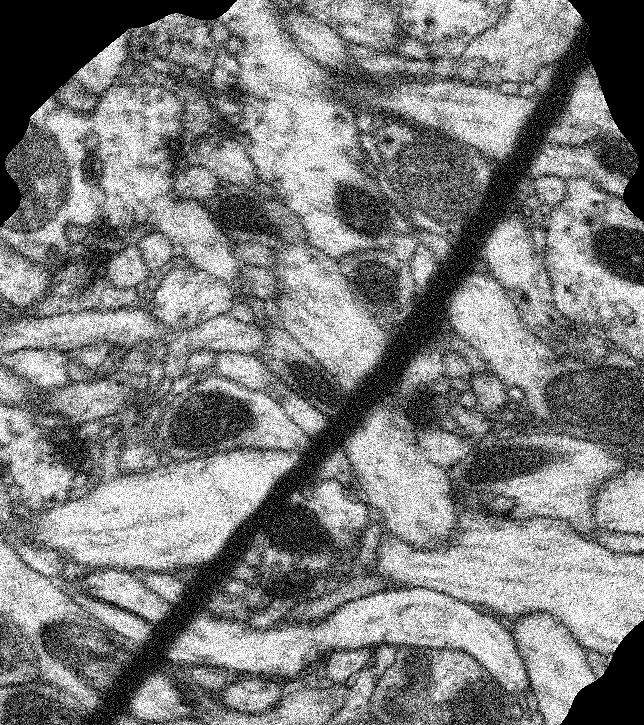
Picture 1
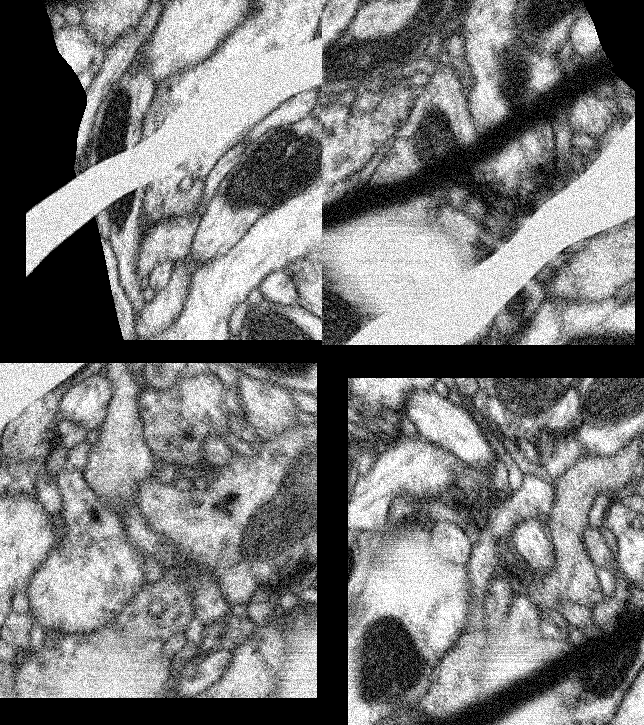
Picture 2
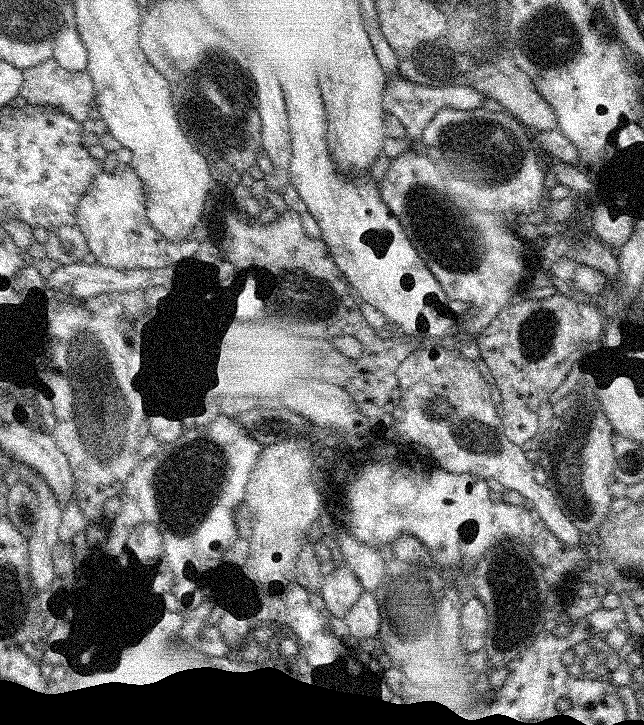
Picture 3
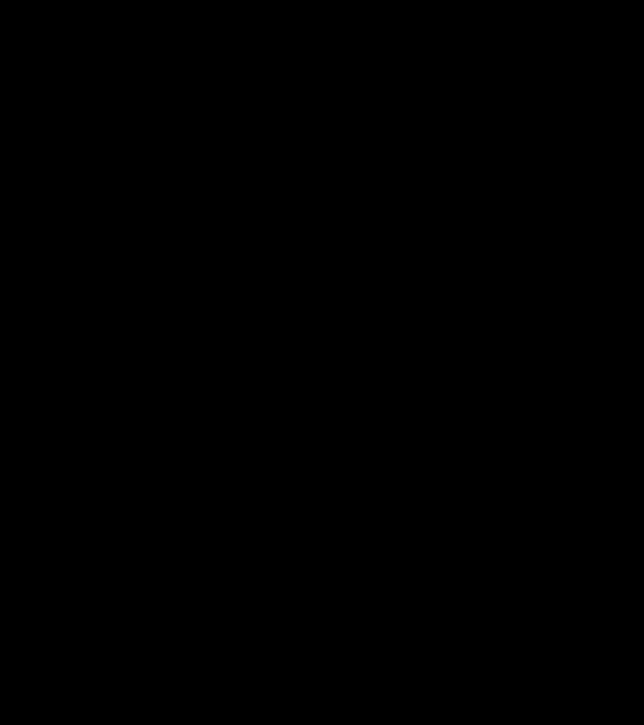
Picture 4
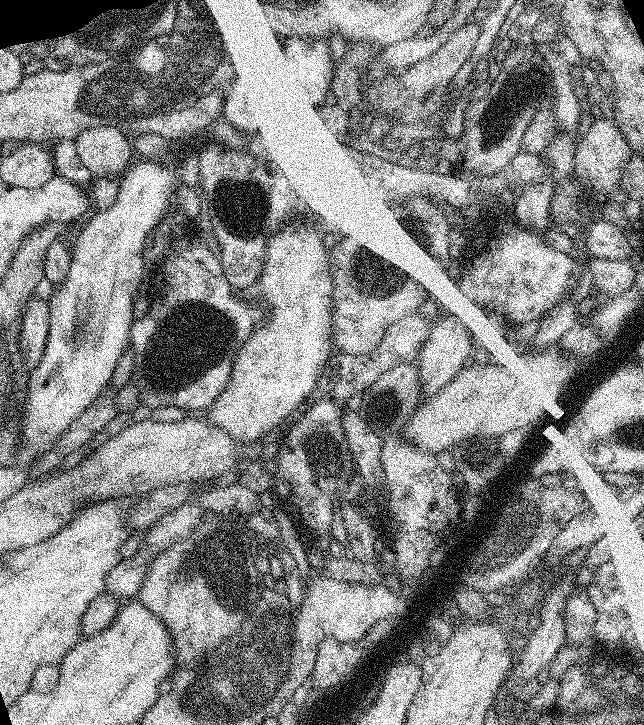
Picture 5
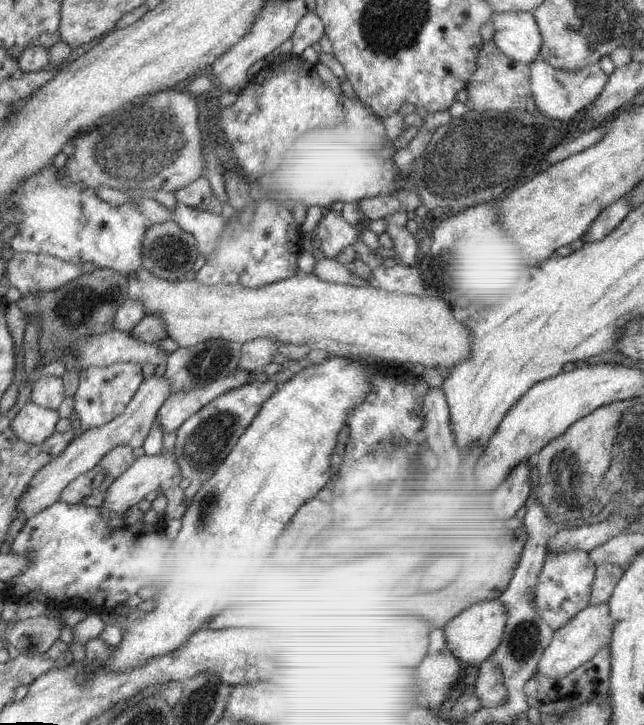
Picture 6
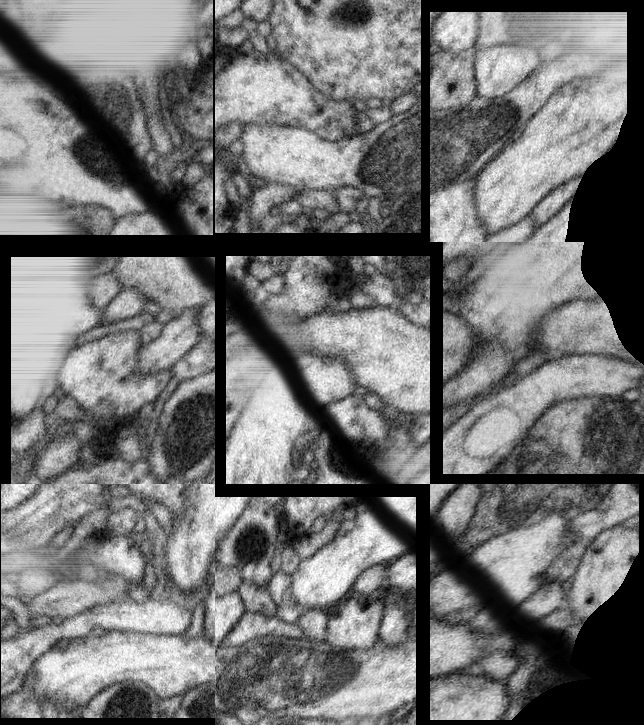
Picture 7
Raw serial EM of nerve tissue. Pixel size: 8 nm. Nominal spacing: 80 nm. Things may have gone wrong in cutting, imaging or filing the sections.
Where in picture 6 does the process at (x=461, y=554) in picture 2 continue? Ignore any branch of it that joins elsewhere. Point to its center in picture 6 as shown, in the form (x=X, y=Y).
(x=474, y=633)

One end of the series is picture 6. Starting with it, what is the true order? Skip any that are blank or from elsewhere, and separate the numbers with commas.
6, 1, 7, 5, 3, 2

